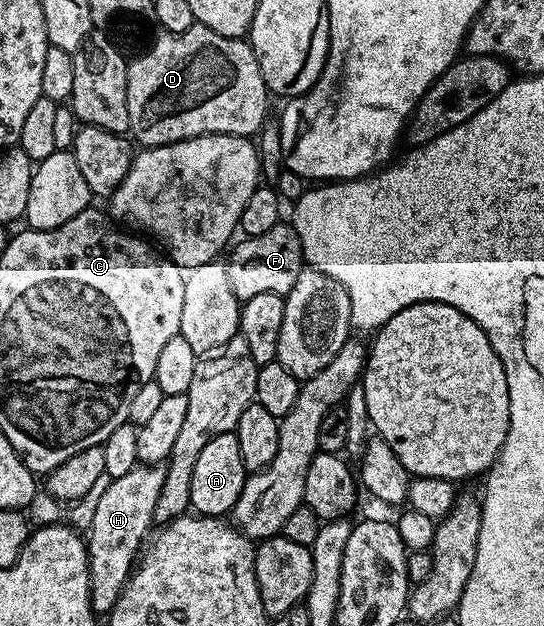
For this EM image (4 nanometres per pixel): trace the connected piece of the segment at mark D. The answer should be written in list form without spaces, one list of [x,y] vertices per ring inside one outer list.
[[[194,25],[188,32],[179,34],[159,33],[149,48],[129,59],[128,120],[129,133],[139,147],[171,146],[174,142],[186,142],[189,138],[203,138],[205,134],[257,135],[267,121],[266,81],[260,72],[260,64],[249,41],[220,36],[207,26]]]

